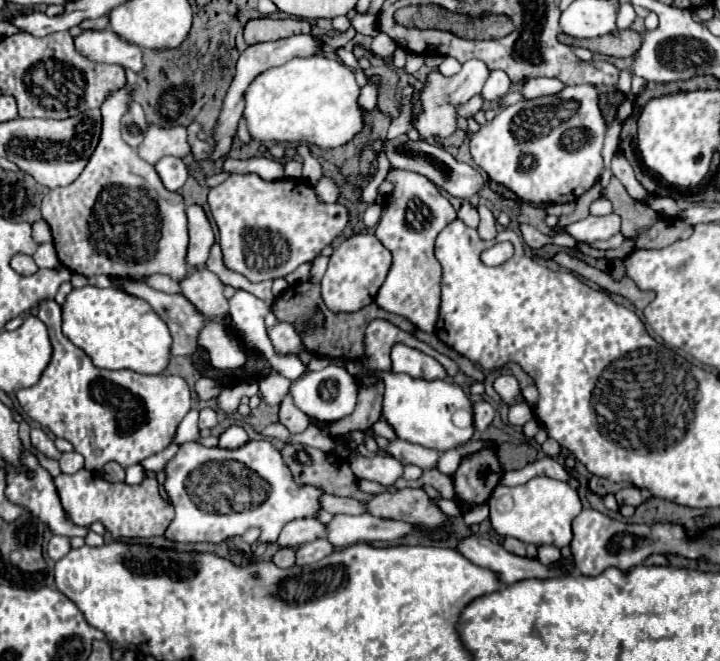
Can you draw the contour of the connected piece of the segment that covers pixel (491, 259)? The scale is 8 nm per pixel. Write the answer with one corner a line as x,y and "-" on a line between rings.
501,242
491,247
489,251
481,253
481,261
488,266
501,265
503,261
507,261
514,254
514,248
509,242

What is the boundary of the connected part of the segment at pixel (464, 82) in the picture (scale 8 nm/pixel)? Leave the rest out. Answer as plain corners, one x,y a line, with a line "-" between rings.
469,59
467,63
463,63
463,69
455,75
455,77
443,77
439,71
431,71
429,75
429,81
425,83
425,89
419,93
419,99
421,99
421,113
417,115
417,129
421,133
421,137
449,137
457,123
455,123
455,117
457,117
457,111
455,111
455,105
457,103
465,103
467,99
471,99
473,95
479,95
481,89
483,89
483,83
487,81
489,77
489,67
485,61
481,59

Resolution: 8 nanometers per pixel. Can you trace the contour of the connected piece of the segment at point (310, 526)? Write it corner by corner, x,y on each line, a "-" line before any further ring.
313,517
293,519
283,527
283,531
277,539
277,545
279,547
299,547
303,543
309,543
309,541
315,541
321,537
325,537
325,527
321,521
317,521

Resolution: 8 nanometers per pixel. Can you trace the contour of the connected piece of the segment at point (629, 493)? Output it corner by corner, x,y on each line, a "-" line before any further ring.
637,487
621,489
615,497
617,497
617,503
621,503
621,505
639,505
641,499
643,499
643,495
641,495
641,491

